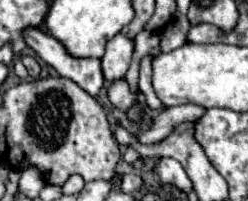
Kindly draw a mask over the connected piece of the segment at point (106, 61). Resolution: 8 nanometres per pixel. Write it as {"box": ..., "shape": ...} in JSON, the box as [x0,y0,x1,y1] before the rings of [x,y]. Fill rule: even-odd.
{"box":[102,33,134,81],"shape":[[[118,33],[114,39],[108,41],[106,53],[102,57],[102,73],[106,81],[116,81],[126,75],[132,59],[134,39]]]}

